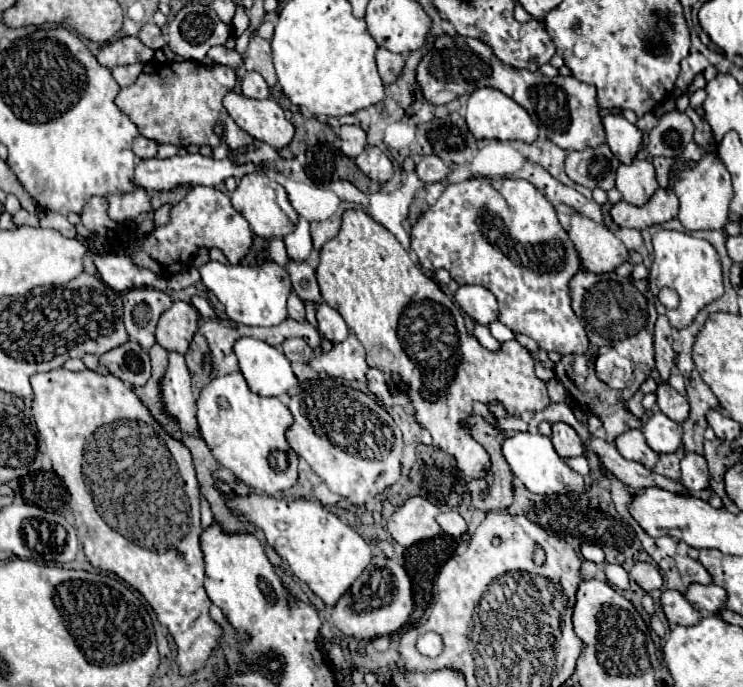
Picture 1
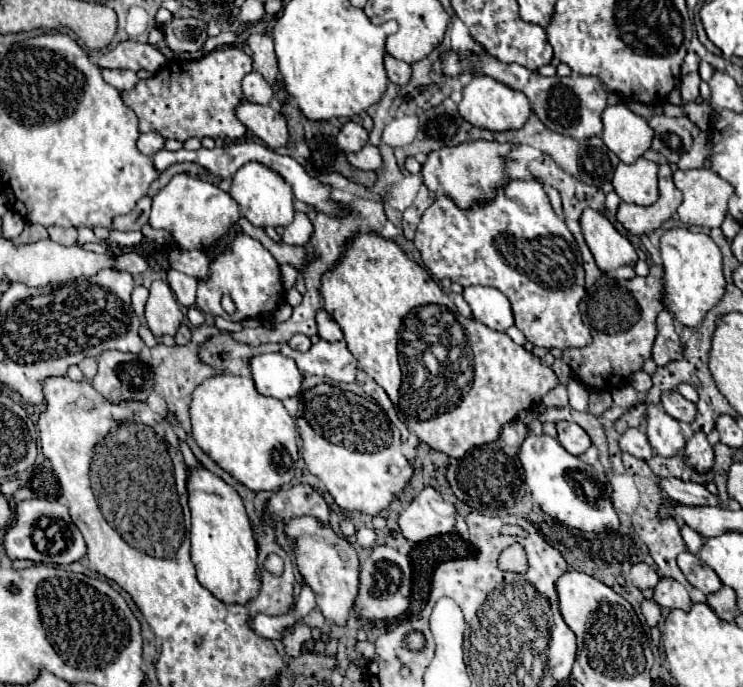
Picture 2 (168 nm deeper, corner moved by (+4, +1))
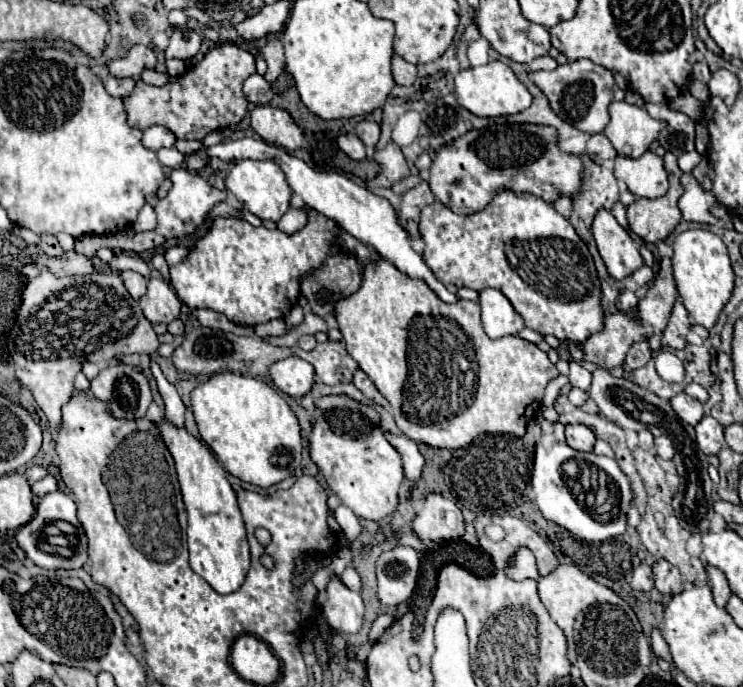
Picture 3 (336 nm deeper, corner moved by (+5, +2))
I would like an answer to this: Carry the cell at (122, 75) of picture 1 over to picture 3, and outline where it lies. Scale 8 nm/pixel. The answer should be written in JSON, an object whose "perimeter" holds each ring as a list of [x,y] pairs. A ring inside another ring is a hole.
{"perimeter":[[[108,76],[102,80],[106,90],[112,94],[112,96],[118,96],[118,98],[124,98],[128,96],[132,90],[134,90],[134,84],[136,80],[134,78],[114,78],[114,76]]]}

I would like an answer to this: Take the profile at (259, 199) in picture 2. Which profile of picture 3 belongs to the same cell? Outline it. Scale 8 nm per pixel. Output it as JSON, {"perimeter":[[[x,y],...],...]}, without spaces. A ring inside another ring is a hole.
{"perimeter":[[[240,160],[240,162],[236,162],[232,172],[226,176],[226,188],[248,212],[256,214],[262,220],[274,220],[274,222],[278,222],[284,216],[284,212],[290,206],[290,198],[292,198],[292,190],[286,182],[282,168],[272,160]]]}

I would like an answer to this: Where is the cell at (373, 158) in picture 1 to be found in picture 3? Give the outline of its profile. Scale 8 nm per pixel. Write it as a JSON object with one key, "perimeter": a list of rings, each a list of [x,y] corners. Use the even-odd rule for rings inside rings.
{"perimeter":[[[340,134],[338,136],[338,146],[352,158],[352,160],[366,160],[366,152],[364,152],[364,144],[358,140],[358,136],[350,134]]]}

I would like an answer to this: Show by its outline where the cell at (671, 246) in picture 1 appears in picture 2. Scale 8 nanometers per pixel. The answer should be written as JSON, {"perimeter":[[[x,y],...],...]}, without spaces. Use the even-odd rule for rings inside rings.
{"perimeter":[[[669,229],[661,237],[661,259],[665,267],[663,303],[687,327],[699,327],[709,309],[713,309],[725,293],[723,259],[715,241],[691,229]]]}

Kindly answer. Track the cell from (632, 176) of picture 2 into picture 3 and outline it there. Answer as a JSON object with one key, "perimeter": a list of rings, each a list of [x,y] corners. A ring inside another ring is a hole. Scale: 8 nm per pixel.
{"perimeter":[[[644,152],[640,158],[616,156],[614,176],[622,180],[634,196],[640,198],[660,198],[668,190],[668,178],[662,166],[662,158],[654,152]]]}

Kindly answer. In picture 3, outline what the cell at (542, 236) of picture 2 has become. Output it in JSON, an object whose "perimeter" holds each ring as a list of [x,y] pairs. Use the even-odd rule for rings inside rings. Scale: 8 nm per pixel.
{"perimeter":[[[502,192],[482,212],[460,216],[442,202],[428,204],[420,214],[420,234],[424,240],[424,262],[442,284],[466,286],[474,290],[496,288],[500,290],[522,316],[524,326],[540,332],[542,336],[556,336],[560,342],[586,342],[602,328],[600,308],[600,282],[592,256],[572,224],[554,210],[554,206],[534,194]]]}

